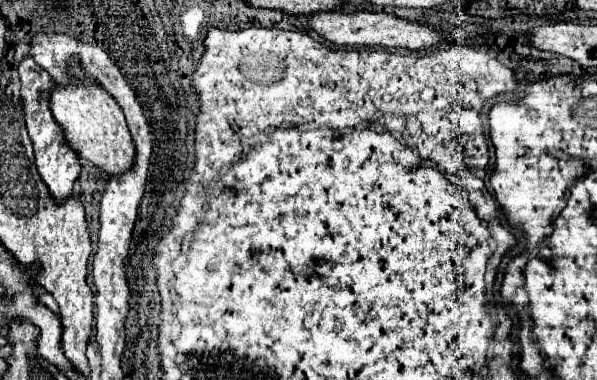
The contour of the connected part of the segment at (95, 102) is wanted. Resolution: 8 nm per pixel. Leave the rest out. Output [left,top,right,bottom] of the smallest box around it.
[50,83,136,175]

